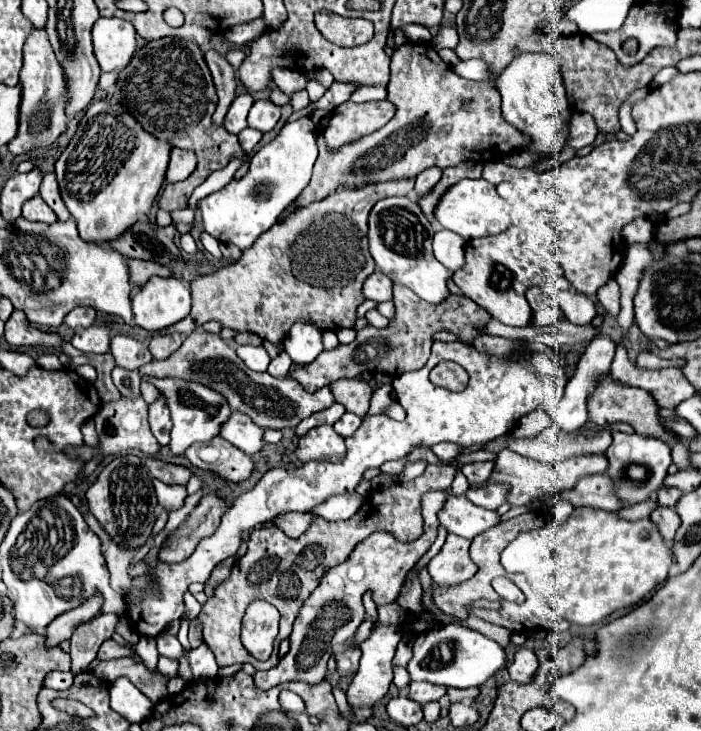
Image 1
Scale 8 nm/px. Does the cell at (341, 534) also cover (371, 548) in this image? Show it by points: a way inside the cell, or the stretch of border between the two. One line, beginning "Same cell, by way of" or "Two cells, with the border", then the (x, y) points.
Two cells, with the border (339, 564), (346, 561), (350, 553), (362, 541), (370, 537), (372, 533), (383, 532), (391, 534), (398, 541)

